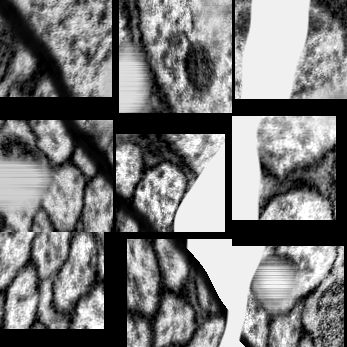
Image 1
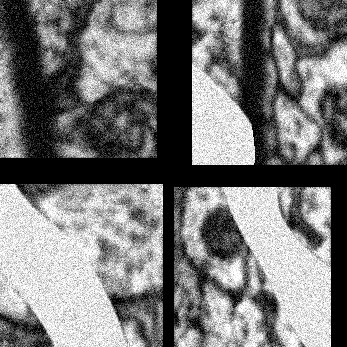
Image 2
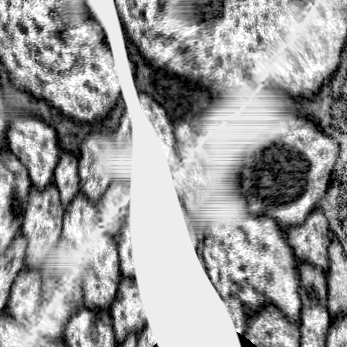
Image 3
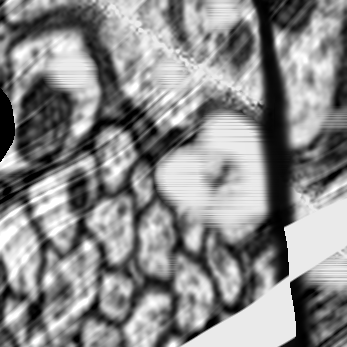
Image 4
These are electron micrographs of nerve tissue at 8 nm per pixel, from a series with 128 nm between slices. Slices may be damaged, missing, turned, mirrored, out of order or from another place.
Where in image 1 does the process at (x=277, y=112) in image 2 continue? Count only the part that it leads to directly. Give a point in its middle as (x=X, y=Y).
(x=3, y=257)

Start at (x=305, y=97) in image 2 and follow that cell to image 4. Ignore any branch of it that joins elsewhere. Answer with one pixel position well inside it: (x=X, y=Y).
(x=18, y=245)

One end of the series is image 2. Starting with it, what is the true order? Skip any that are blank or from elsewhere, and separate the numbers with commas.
2, 3, 4, 1

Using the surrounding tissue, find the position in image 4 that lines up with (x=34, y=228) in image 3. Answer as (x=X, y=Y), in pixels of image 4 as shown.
(x=107, y=240)

